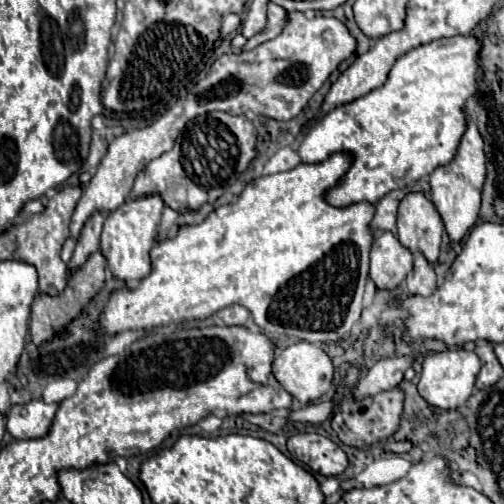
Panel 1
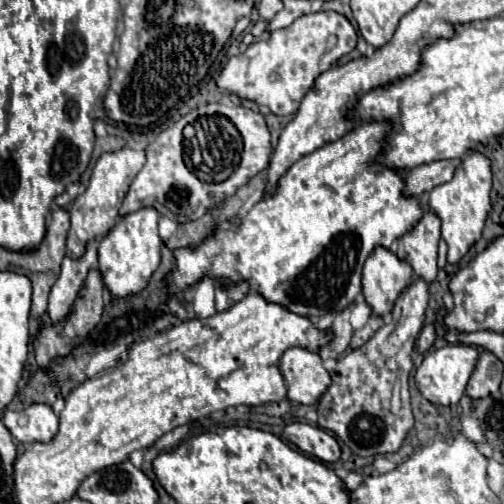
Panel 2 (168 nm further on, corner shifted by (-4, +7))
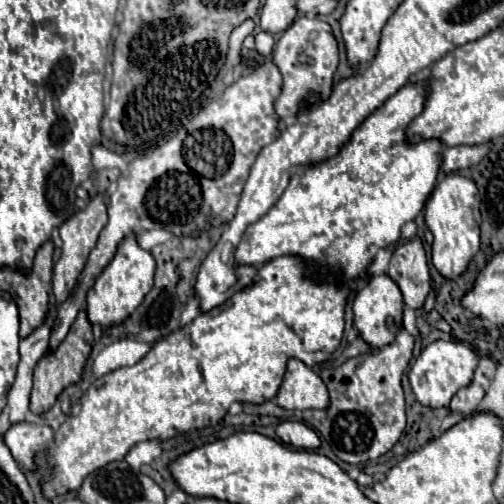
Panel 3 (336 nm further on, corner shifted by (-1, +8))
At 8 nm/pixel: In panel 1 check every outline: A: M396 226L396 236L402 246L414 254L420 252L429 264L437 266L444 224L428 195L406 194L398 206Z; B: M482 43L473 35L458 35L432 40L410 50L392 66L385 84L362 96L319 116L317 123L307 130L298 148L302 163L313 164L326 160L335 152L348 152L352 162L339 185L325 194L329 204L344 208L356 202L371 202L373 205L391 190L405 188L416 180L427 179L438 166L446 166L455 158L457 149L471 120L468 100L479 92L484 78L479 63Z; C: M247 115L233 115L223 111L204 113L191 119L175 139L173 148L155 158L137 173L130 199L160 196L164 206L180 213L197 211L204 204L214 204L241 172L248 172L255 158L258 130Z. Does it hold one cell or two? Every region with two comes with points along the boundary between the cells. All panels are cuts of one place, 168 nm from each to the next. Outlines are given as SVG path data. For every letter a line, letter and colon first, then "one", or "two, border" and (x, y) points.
A: one
B: one
C: one

